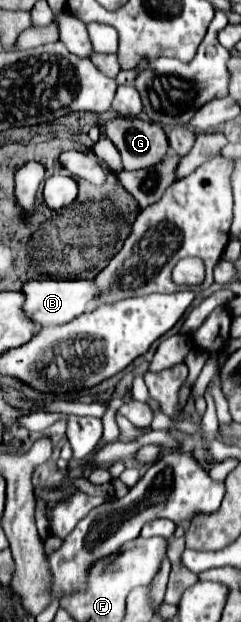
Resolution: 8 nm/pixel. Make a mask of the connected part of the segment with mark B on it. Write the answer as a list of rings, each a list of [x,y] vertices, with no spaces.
[[[33,280],[23,286],[23,292],[27,294],[25,300],[25,314],[39,322],[41,326],[61,326],[83,312],[91,308],[91,304],[97,300],[101,290],[97,288],[95,280]]]

